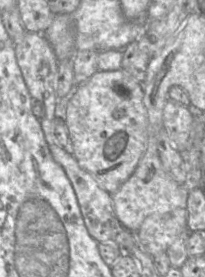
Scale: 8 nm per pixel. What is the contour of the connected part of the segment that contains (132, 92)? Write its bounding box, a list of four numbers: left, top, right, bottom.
[64,69,147,194]

